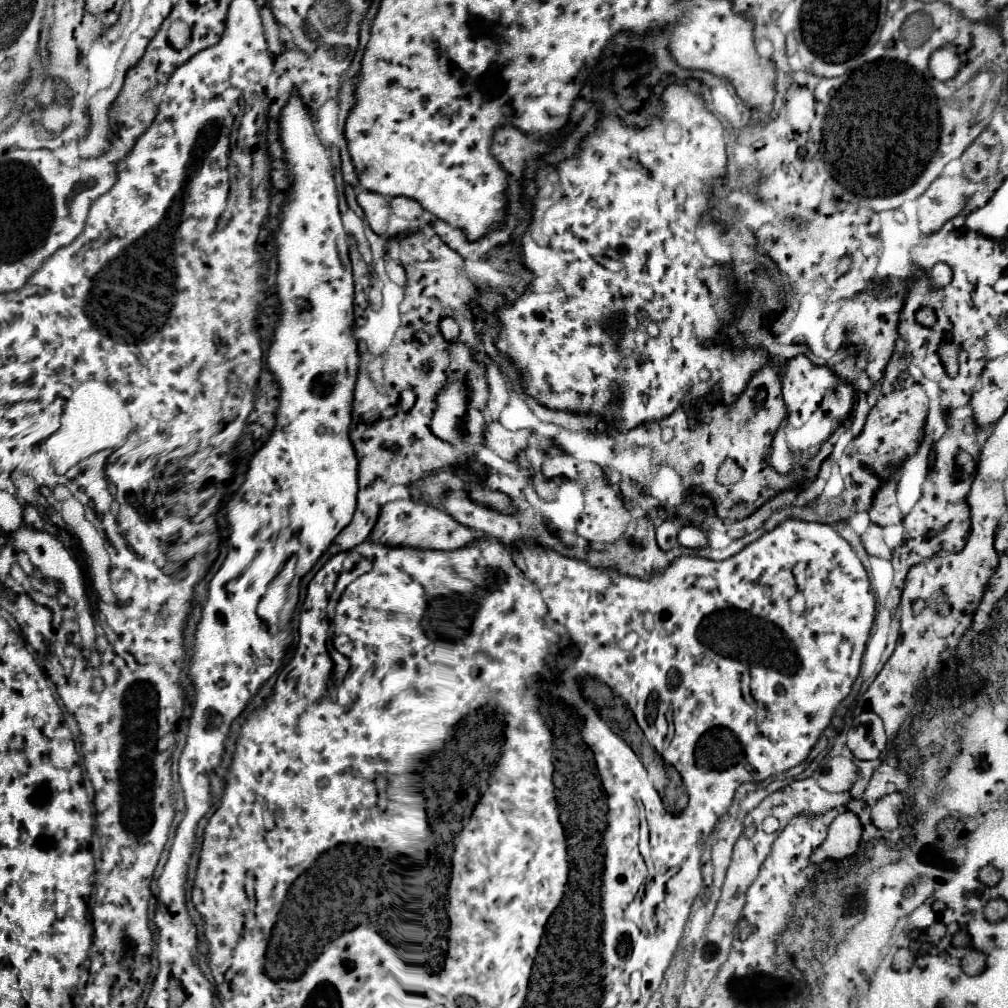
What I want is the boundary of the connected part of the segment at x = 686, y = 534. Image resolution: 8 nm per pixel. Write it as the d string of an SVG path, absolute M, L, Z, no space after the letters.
M687 522L681 528L681 542L679 544L687 546L687 548L701 548L703 546L703 538L705 538L705 532L699 526Z

